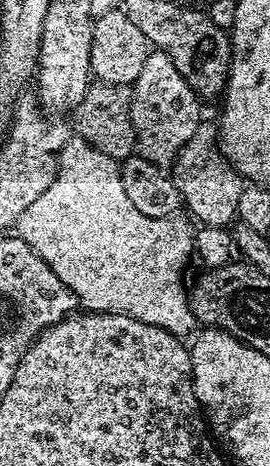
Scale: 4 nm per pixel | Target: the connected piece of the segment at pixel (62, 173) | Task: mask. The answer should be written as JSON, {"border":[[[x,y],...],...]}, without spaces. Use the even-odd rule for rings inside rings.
{"border":[[[74,135],[58,152],[56,179],[52,179],[48,191],[44,191],[44,195],[35,199],[32,207],[20,215],[16,233],[26,240],[36,255],[40,255],[40,259],[44,259],[44,263],[48,263],[48,267],[52,267],[52,271],[56,271],[56,275],[60,275],[60,283],[67,285],[77,295],[83,310],[123,313],[132,319],[140,319],[140,323],[183,335],[193,334],[196,329],[188,289],[182,286],[182,268],[186,260],[191,260],[194,252],[195,230],[190,229],[189,220],[181,221],[180,218],[178,215],[149,218],[136,211],[124,191],[119,162],[104,155],[104,151],[96,151],[96,147]]]}

